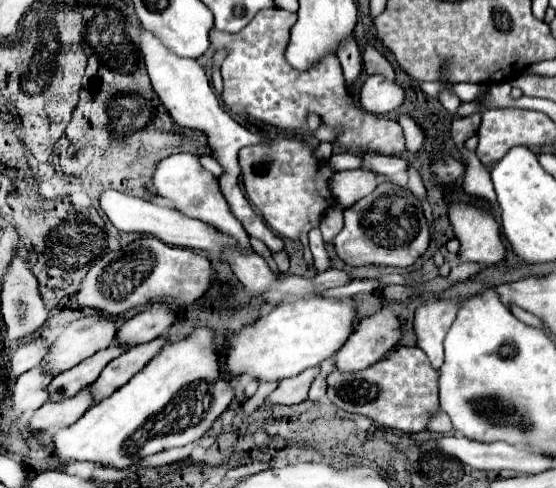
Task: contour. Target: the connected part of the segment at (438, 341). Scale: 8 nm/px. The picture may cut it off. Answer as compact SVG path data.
M430 300L422 304L416 310L414 316L414 332L418 338L418 346L426 352L430 358L430 364L434 368L440 368L444 364L444 336L448 328L452 326L460 302L436 302Z

